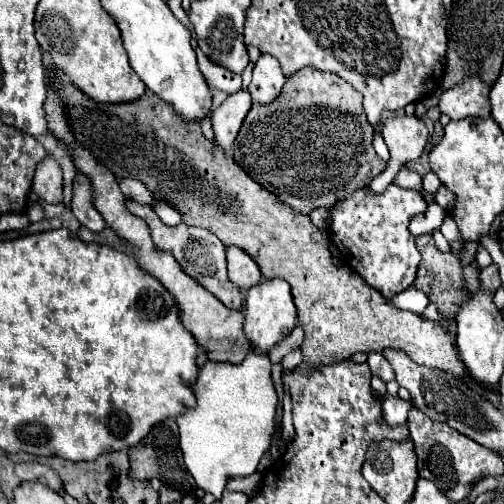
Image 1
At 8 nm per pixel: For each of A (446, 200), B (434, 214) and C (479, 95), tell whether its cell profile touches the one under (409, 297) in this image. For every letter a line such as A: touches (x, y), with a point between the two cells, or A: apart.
A: apart
B: apart
C: apart

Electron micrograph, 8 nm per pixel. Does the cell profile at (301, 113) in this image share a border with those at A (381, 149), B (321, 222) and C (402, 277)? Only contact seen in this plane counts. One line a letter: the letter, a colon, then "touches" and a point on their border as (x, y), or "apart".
A: touches (375, 151)
B: touches (317, 208)
C: touches (348, 198)

